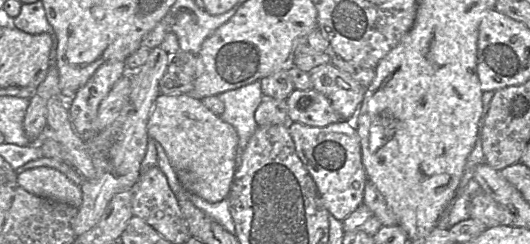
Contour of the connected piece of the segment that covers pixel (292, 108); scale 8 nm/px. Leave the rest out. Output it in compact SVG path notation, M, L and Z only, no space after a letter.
M295 89L286 102L289 122L311 127L326 127L342 120L330 100L314 89Z

